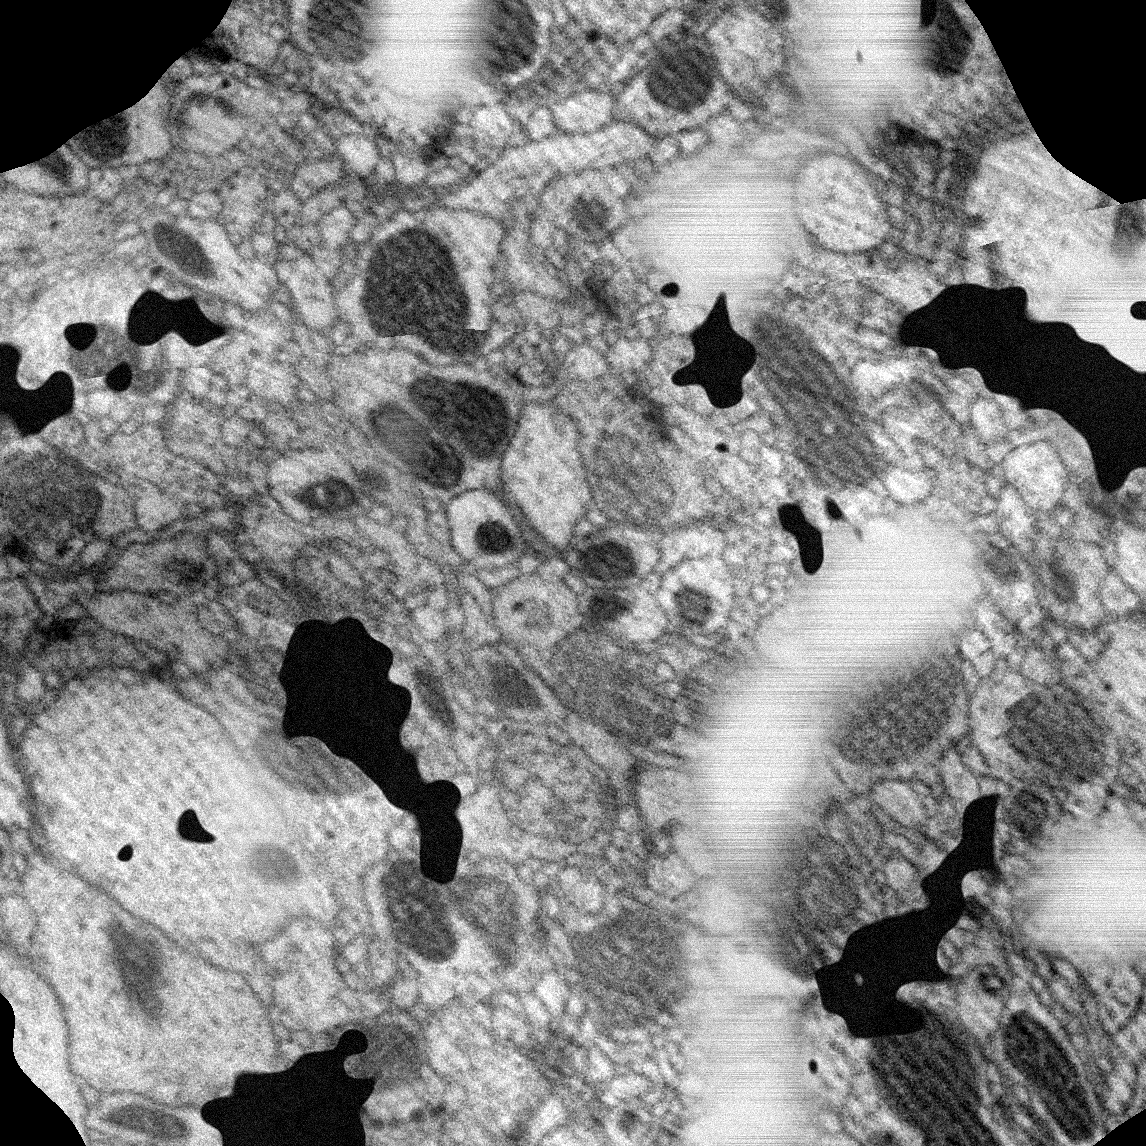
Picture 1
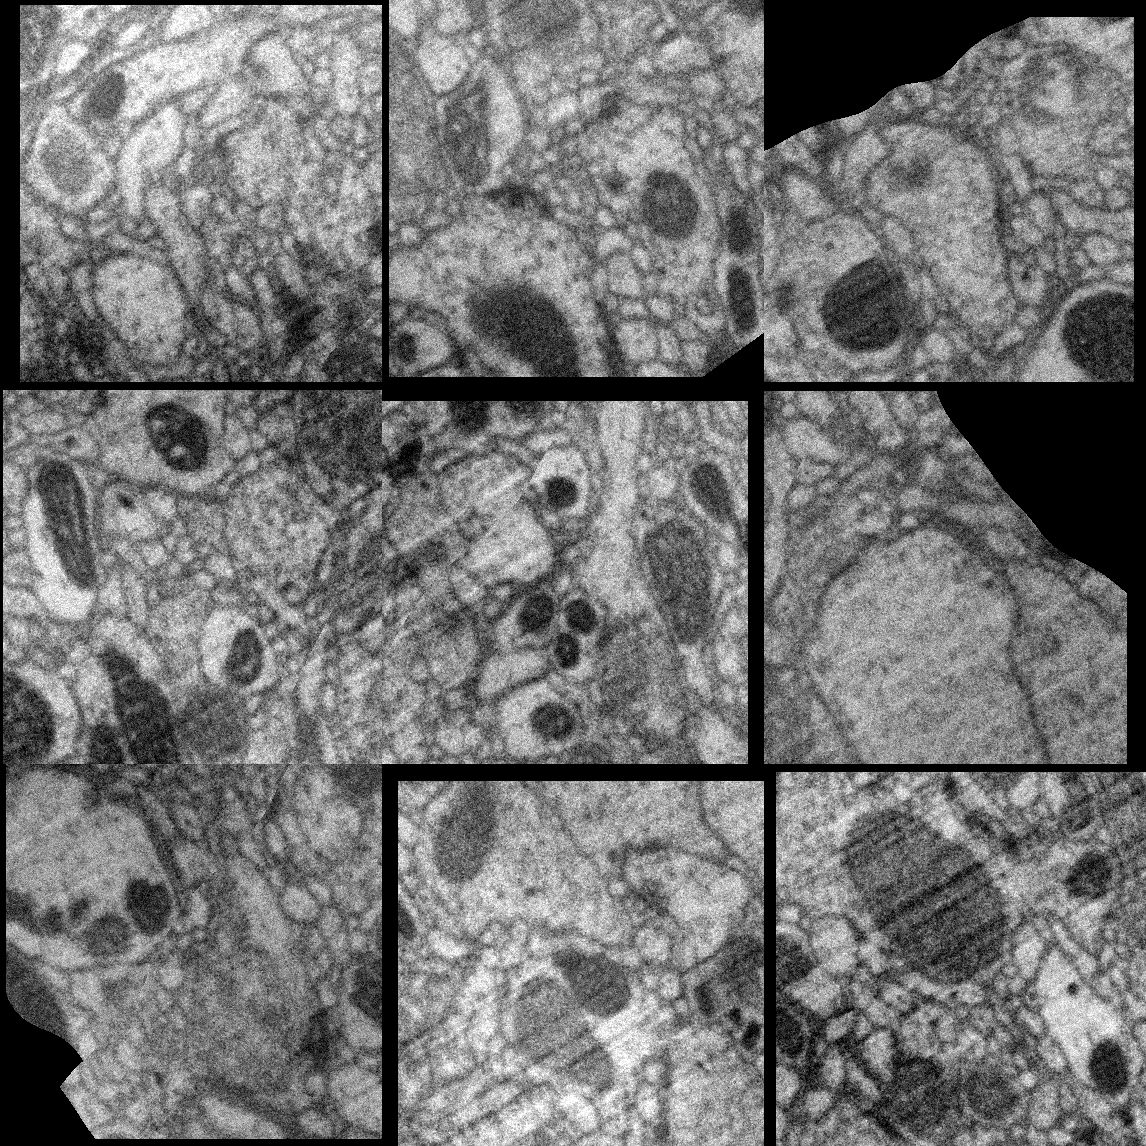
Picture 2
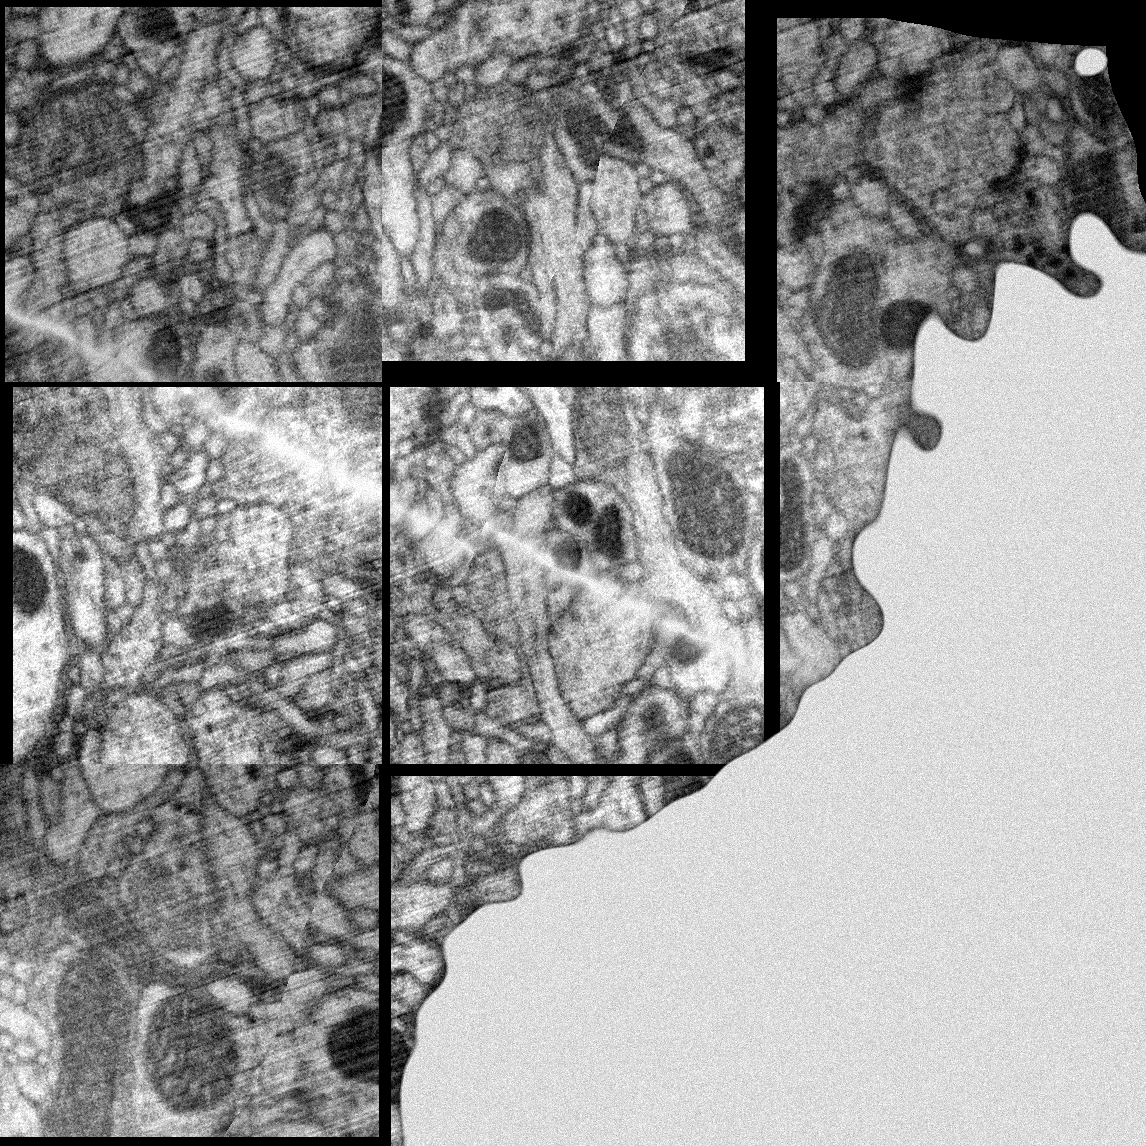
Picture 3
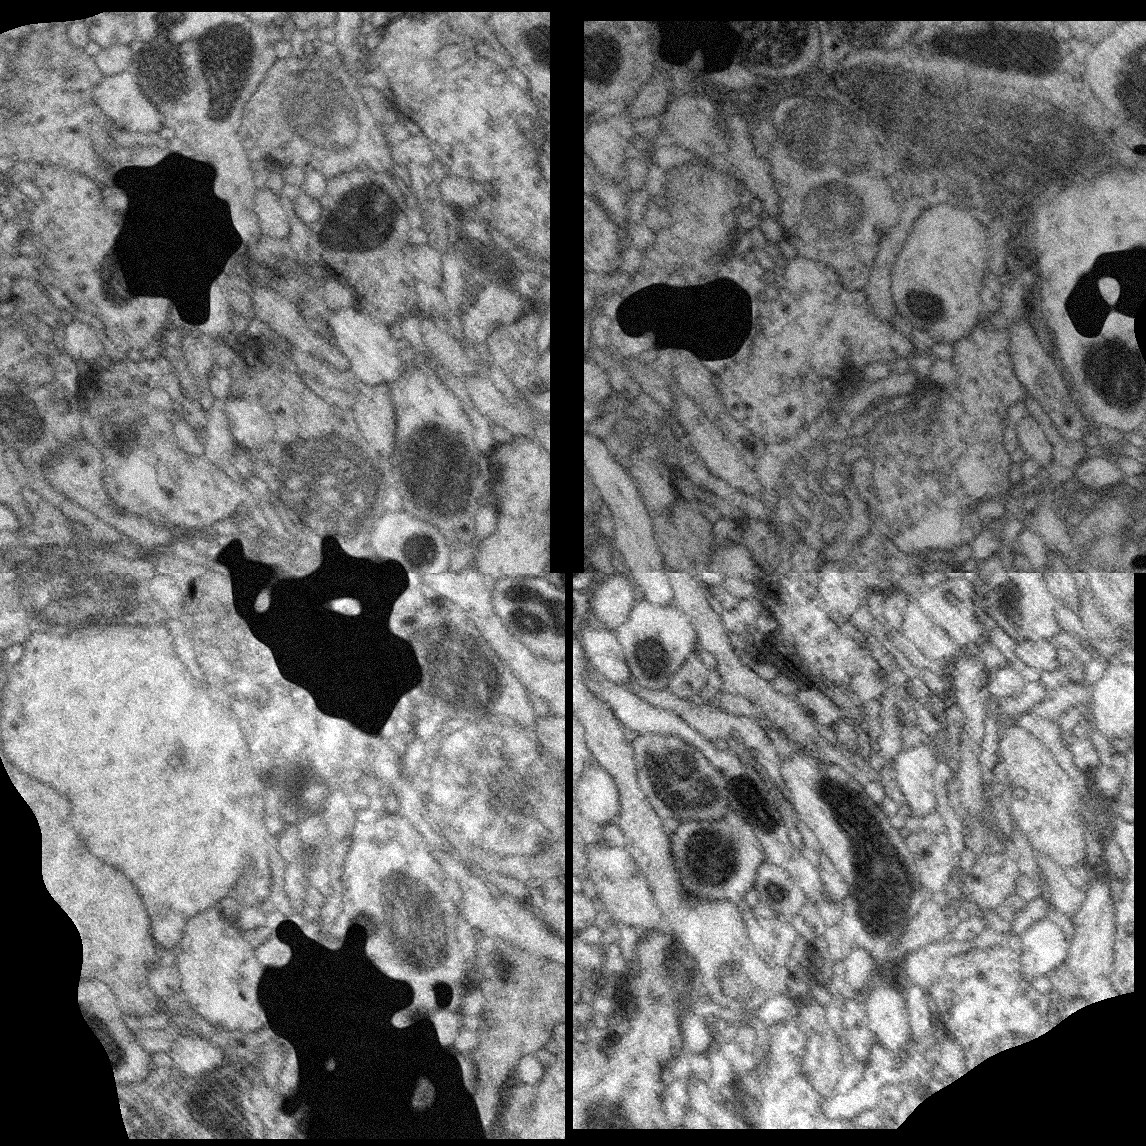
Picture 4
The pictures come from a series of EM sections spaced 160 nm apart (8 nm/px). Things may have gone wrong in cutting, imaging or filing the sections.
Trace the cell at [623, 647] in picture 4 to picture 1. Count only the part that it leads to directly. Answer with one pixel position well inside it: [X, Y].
[694, 595]

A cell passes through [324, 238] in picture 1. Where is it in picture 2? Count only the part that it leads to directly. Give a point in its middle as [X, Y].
[1102, 248]

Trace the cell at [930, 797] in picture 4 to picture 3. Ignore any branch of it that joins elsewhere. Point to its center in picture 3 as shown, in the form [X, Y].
[309, 252]

